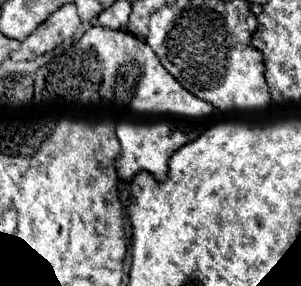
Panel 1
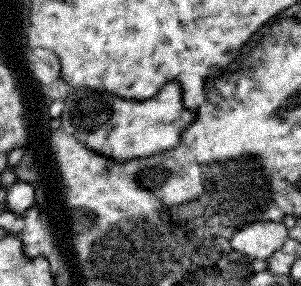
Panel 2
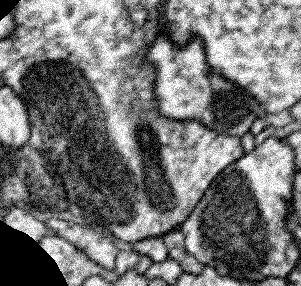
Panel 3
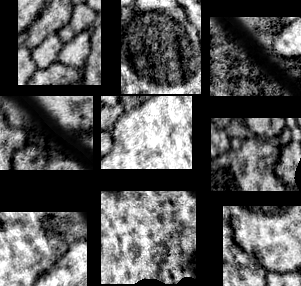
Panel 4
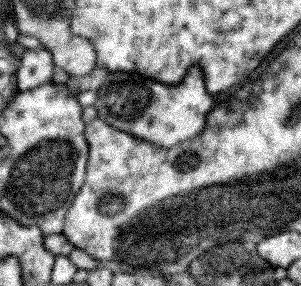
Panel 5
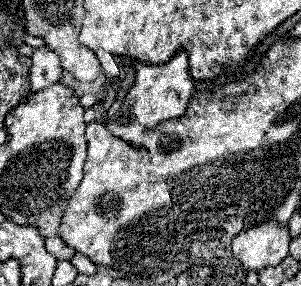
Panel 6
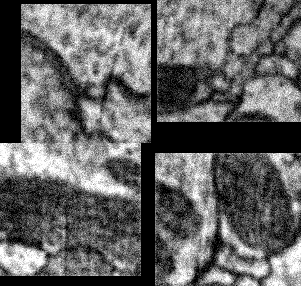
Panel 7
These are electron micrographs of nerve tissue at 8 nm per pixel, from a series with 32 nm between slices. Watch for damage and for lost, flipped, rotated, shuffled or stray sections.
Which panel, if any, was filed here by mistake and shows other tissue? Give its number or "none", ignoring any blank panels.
none

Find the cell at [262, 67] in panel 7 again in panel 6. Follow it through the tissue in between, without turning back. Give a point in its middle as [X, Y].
[47, 66]

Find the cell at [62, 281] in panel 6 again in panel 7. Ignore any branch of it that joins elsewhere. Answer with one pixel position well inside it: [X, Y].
[246, 285]

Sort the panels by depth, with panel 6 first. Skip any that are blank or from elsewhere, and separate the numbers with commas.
6, 5, 2, 4, 1, 3, 7

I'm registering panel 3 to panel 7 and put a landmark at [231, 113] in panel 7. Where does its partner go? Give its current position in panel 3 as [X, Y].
[236, 160]

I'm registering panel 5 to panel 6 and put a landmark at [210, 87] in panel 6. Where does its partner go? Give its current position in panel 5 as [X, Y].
[224, 99]

